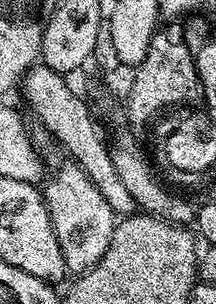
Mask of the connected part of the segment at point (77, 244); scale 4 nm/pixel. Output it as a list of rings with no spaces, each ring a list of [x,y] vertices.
[[[74,162],[65,163],[65,167],[58,168],[49,177],[48,184],[46,184],[46,179],[42,187],[42,194],[46,209],[50,213],[50,221],[54,225],[54,237],[58,237],[58,249],[62,249],[62,257],[66,261],[68,271],[73,276],[77,276],[89,271],[94,265],[98,265],[98,261],[102,261],[102,253],[106,253],[110,245],[110,237],[114,233],[118,219],[113,215],[110,205],[106,205],[106,197],[102,197],[98,189],[94,189],[90,177],[86,177],[84,170]]]

